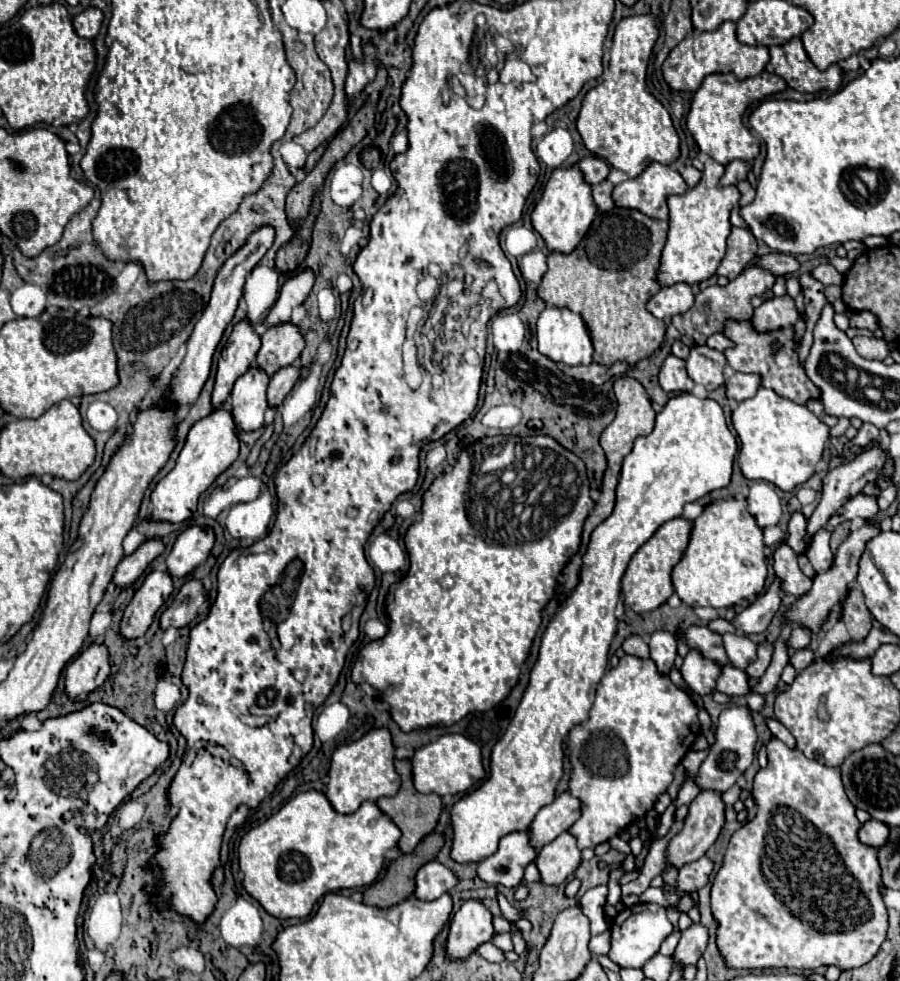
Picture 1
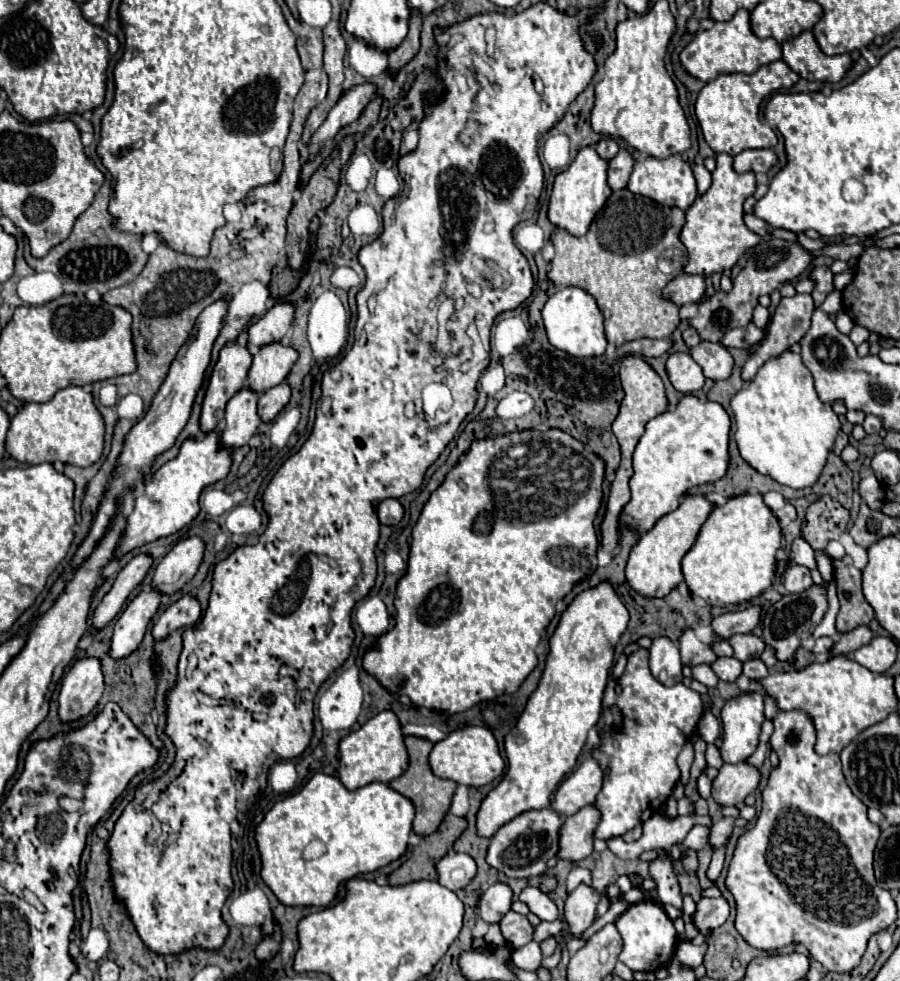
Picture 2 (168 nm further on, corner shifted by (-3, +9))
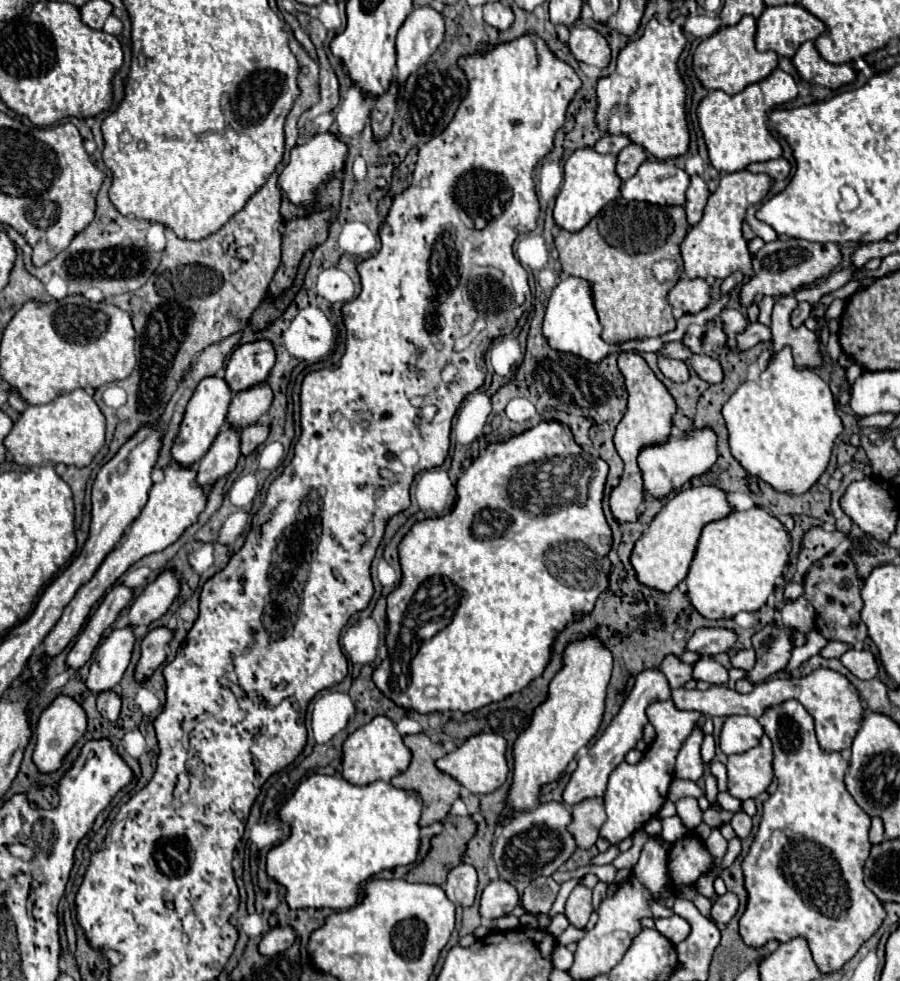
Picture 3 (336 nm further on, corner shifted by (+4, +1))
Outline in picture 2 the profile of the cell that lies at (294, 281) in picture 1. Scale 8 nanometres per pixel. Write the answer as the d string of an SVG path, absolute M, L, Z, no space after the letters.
M274 304L274 308L268 310L264 318L248 328L248 346L262 348L272 342L280 342L290 330L292 316L294 308L290 304Z

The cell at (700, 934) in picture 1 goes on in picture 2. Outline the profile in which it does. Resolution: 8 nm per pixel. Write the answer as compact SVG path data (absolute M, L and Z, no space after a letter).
M702 898L696 904L696 926L702 934L724 924L730 916L730 904L726 898Z

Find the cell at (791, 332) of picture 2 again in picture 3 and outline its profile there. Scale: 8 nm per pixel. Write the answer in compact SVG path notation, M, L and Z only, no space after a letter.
M799 302L799 306L793 310L791 314L791 326L793 328L799 328L807 318L809 318L809 312L811 312L811 304L807 302Z

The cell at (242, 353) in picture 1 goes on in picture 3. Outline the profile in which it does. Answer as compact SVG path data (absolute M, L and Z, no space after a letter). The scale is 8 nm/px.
M207 376L207 378L203 378L199 382L193 398L187 404L185 418L181 422L181 434L183 436L177 436L177 440L173 444L173 450L171 450L175 462L179 462L183 466L193 466L209 450L209 446L213 444L215 436L219 434L219 430L221 430L221 426L225 422L231 396L233 396L233 392L229 388L229 384L225 382L225 378Z

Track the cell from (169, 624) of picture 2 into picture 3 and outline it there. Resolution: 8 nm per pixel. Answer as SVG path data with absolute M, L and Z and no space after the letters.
M159 626L151 630L141 642L141 660L137 664L137 680L143 682L147 676L155 672L165 662L165 646L171 642L173 630L167 626Z

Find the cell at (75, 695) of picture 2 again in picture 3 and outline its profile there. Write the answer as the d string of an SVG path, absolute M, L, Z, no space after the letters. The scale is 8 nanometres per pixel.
M67 694L57 696L41 714L39 722L37 722L37 746L33 752L33 762L37 764L37 768L41 772L53 772L61 766L63 756L75 746L75 742L83 736L87 728L87 714L83 710L83 706Z

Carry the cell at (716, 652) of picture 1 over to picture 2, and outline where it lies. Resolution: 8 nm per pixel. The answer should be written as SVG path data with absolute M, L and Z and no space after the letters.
M686 630L680 638L680 654L682 654L682 664L696 666L696 664L712 664L716 660L716 654L712 652L710 646L700 642L694 634L694 630Z

